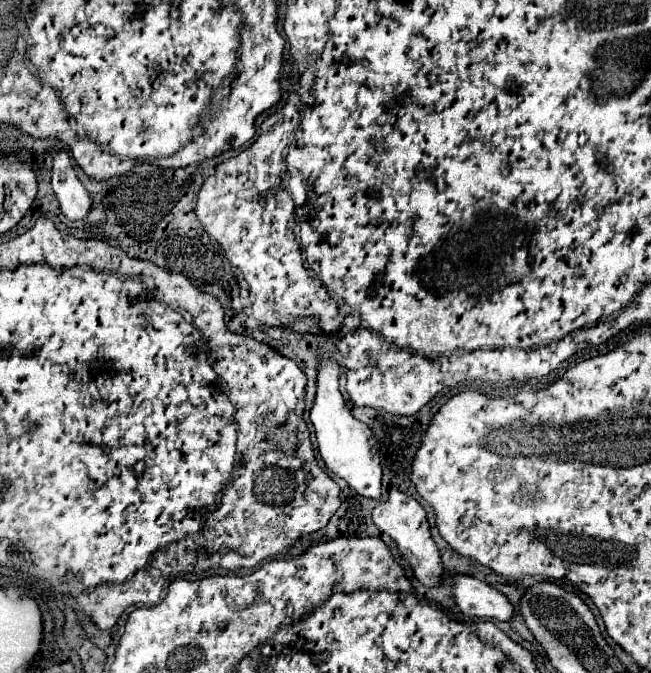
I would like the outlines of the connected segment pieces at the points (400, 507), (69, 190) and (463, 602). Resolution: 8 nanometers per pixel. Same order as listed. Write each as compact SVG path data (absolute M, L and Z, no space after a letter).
M398 489L390 491L388 493L388 499L382 501L382 503L378 503L372 509L372 521L374 521L374 525L382 533L386 533L386 535L392 537L392 541L396 543L400 555L404 557L404 561L408 561L408 565L414 571L414 577L422 585L426 585L426 587L438 585L440 573L442 573L440 553L438 553L436 543L432 541L430 525L428 525L428 519L426 519L426 511L424 511L424 507L412 495L406 495L406 493L398 491Z
M58 149L52 155L52 189L60 201L62 213L68 219L76 221L86 217L92 199L80 183L80 179L76 177L72 161L64 149Z
M460 573L452 577L452 597L458 609L468 617L490 617L508 621L514 615L512 605L500 591L472 575Z

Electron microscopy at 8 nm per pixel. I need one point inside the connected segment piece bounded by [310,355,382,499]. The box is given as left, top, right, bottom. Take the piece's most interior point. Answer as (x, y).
(348, 447)

